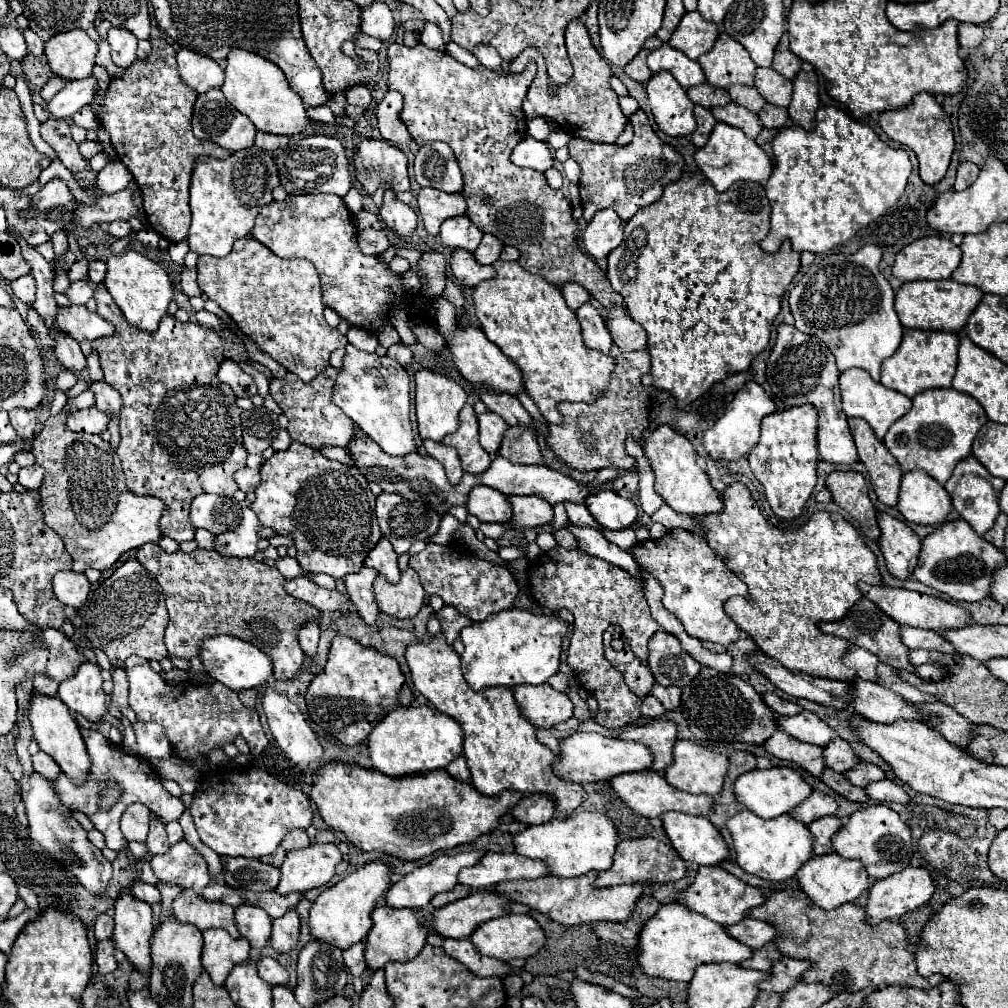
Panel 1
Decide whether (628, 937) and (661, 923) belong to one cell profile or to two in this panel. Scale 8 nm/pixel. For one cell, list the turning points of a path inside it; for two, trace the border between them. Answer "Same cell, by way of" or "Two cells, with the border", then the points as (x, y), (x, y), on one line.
Two cells, with the border (663, 905), (658, 910), (658, 913), (651, 920), (648, 920), (644, 928), (642, 928), (638, 962), (648, 976), (690, 983)

